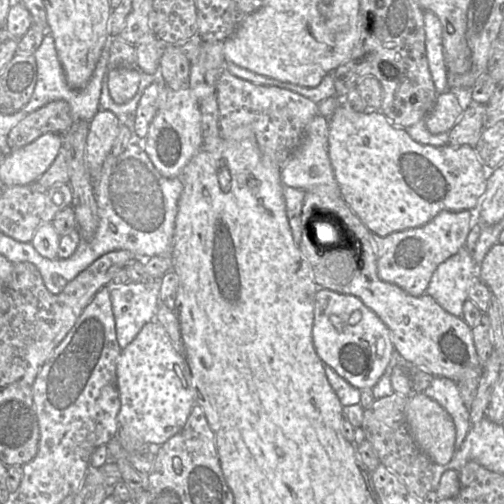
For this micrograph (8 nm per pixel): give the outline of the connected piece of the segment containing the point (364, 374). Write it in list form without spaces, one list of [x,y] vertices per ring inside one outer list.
[[[319,288],[315,294],[312,339],[323,364],[333,368],[339,376],[359,390],[373,388],[385,372],[394,350],[387,326],[358,297],[325,288]]]

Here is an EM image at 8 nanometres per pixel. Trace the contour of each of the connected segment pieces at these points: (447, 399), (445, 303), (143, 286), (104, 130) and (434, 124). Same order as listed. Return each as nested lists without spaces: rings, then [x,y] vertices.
[[[434,377],[423,393],[436,401],[452,417],[456,428],[455,451],[471,428],[469,409],[464,405],[456,382],[446,377]]]
[[[462,247],[456,254],[438,265],[426,294],[448,313],[462,317],[463,304],[468,299],[468,291],[475,276],[478,276],[478,265],[472,254]]]
[[[161,279],[149,283],[127,282],[110,291],[112,309],[118,309],[116,336],[124,349],[142,327],[154,321],[159,306]]]
[[[99,110],[89,122],[86,139],[86,160],[93,182],[98,178],[105,159],[111,153],[120,131],[118,117],[109,110]]]
[[[453,92],[437,95],[435,103],[425,117],[425,125],[431,134],[448,133],[458,122],[464,109]]]

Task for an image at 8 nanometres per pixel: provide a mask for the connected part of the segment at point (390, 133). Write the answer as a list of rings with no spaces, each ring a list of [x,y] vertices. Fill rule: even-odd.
[[[340,104],[329,119],[328,153],[339,185],[341,195],[355,215],[375,235],[387,236],[411,228],[420,227],[428,223],[441,211],[461,211],[477,209],[486,190],[486,179],[483,174],[483,163],[479,159],[474,147],[469,145],[444,145],[440,147],[423,145],[414,141],[407,130],[394,126],[379,110],[367,109],[364,112],[355,112],[351,108]]]

